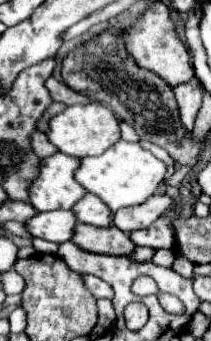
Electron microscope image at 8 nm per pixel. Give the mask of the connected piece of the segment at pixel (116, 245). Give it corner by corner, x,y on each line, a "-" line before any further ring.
83,223
75,225
71,241
83,251
101,255
127,255
135,247
117,227
89,227

